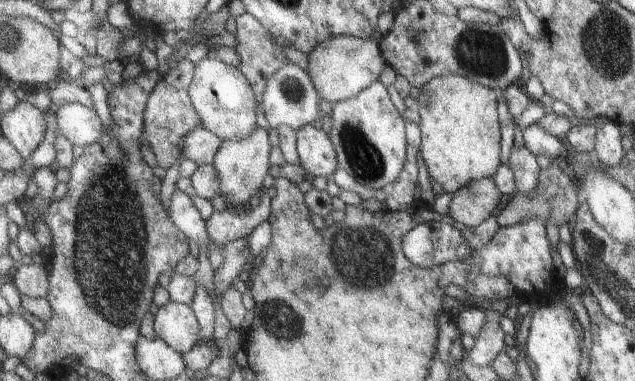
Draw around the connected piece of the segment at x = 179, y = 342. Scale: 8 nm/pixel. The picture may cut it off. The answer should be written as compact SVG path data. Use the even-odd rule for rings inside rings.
M171 300L155 314L154 327L159 338L183 355L197 346L202 332L194 308Z

